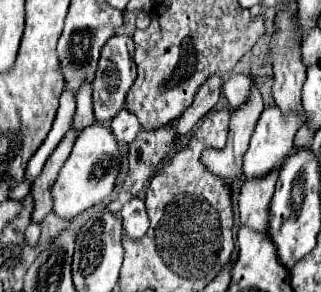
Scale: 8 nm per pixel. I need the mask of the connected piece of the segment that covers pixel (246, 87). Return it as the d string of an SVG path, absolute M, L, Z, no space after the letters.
M233 73L227 77L223 85L223 93L229 101L229 109L239 109L247 99L253 89L253 79L243 73Z

